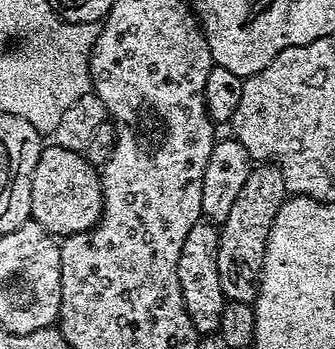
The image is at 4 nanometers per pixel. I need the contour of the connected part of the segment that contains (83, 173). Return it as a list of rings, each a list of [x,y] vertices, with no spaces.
[[[56,145],[42,146],[31,189],[32,222],[43,225],[54,237],[89,231],[101,219],[101,176],[80,151]]]

